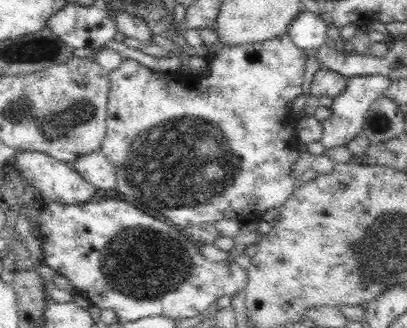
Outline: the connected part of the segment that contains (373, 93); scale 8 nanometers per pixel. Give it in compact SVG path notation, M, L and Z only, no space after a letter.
M380 74L355 75L346 78L346 89L333 98L329 107L331 114L328 119L322 121L323 137L320 143L326 149L346 146L363 131L365 115L370 105L387 92L391 81L390 78Z

